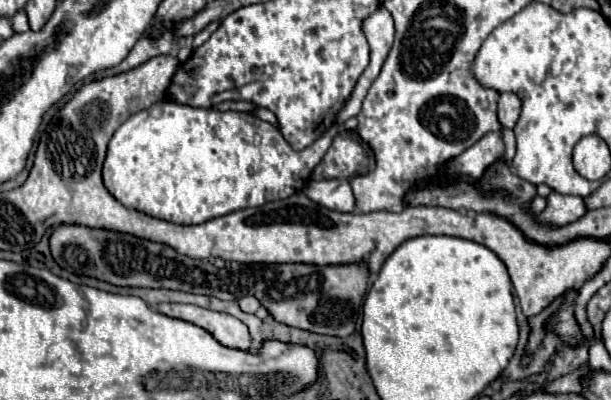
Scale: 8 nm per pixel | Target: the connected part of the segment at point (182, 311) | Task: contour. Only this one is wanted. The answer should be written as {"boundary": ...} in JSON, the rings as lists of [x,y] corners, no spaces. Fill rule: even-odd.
{"boundary":[[[159,304],[159,312],[165,316],[171,316],[171,318],[179,318],[179,320],[201,326],[217,342],[221,342],[227,348],[251,352],[249,328],[235,316],[205,310],[205,308],[199,308],[193,304]]]}

